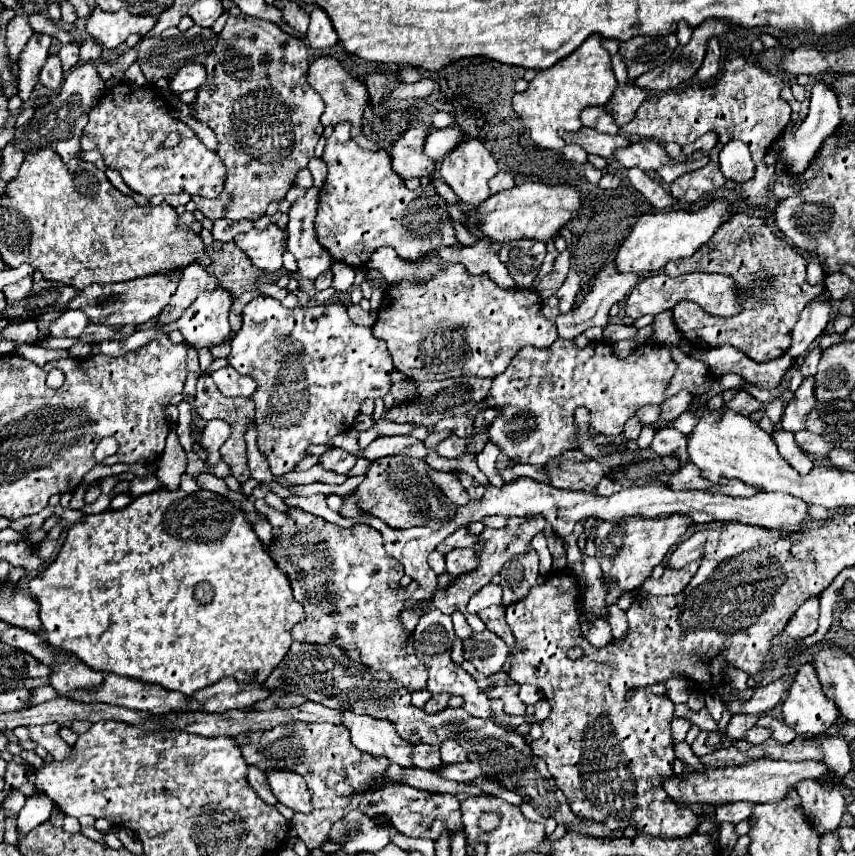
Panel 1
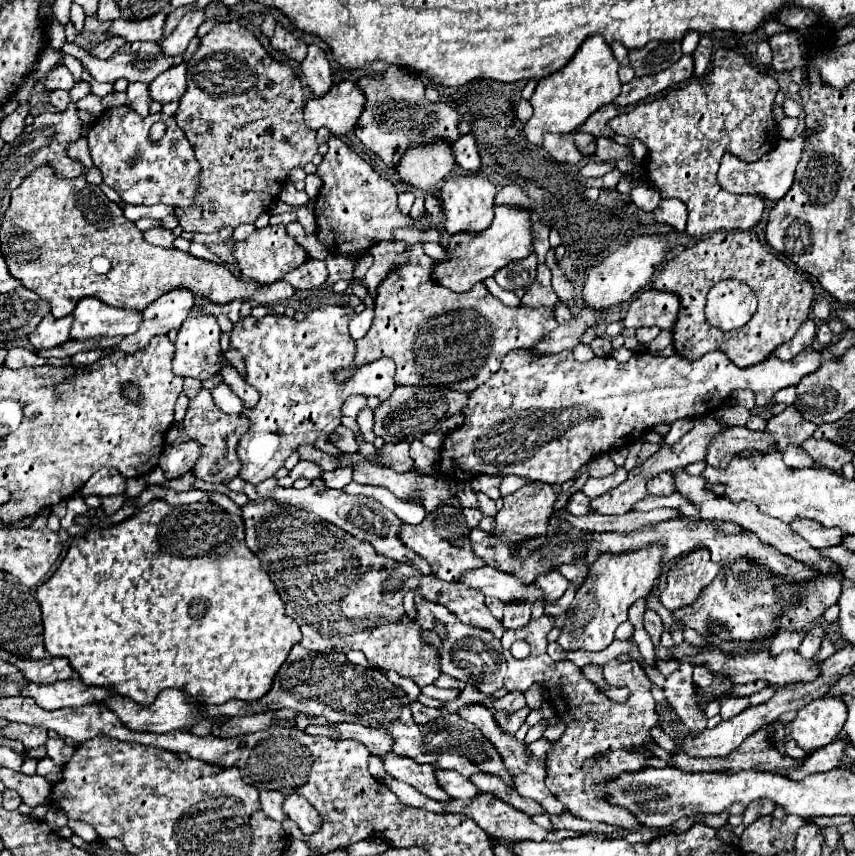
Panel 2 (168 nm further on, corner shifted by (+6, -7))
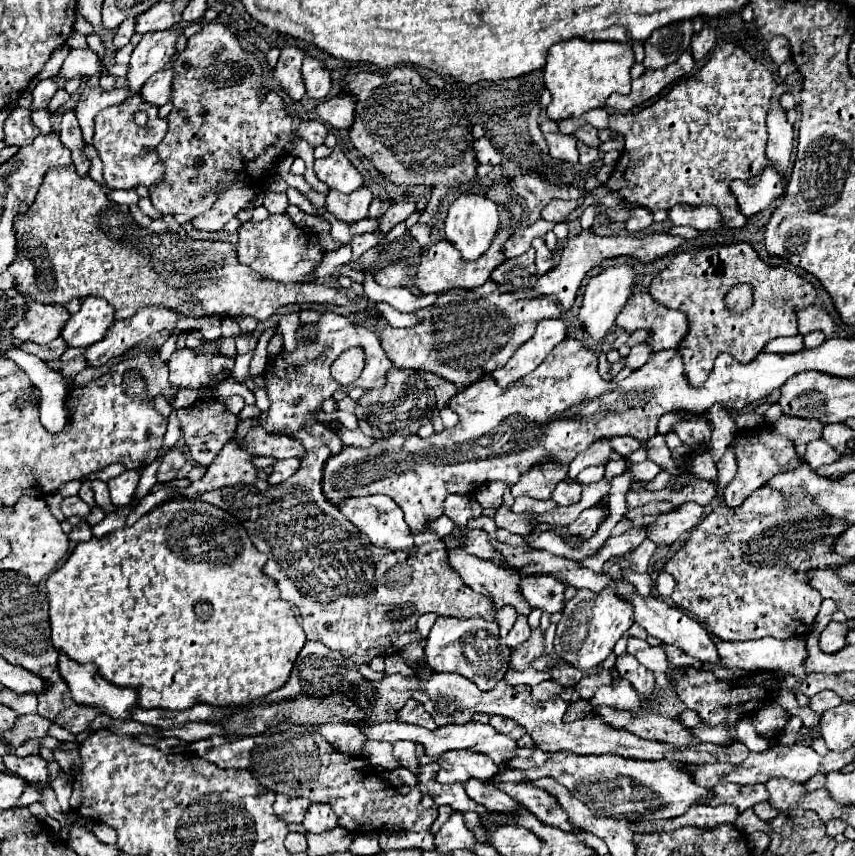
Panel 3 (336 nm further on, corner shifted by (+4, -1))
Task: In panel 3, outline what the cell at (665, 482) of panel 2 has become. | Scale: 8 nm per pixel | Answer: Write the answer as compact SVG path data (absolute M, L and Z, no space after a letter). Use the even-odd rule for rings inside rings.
M645 460L645 462L641 462L641 464L633 464L633 474L639 478L639 480L651 480L651 478L655 478L657 476L657 472L661 470L655 462L651 462L651 460Z

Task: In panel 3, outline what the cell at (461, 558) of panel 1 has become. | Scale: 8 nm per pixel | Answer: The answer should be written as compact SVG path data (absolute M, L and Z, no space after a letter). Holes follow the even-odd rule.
M527 576L521 580L521 592L527 602L547 614L555 614L565 608L565 590L567 586L551 576Z

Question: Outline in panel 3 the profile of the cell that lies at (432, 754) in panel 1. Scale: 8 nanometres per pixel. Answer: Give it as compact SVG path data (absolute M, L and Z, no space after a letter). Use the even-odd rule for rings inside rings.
M481 780L465 782L465 790L467 790L471 800L485 806L491 814L515 814L521 808L521 804L515 798L507 796L499 788L485 784Z

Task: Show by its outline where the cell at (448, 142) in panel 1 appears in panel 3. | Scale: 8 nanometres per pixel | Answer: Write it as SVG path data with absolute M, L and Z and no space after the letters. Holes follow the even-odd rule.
M481 138L481 140L475 140L475 152L477 152L477 160L479 164L501 164L501 154L499 150L491 144L491 140L487 138Z

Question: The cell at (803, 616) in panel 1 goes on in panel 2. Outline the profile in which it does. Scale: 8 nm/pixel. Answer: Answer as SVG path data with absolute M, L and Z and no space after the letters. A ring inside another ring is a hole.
M813 626L811 630L807 630L807 634L805 634L805 638L803 638L803 642L801 642L797 652L803 658L813 658L815 652L819 650L819 646L821 646L821 636L823 636L823 628L821 626Z

